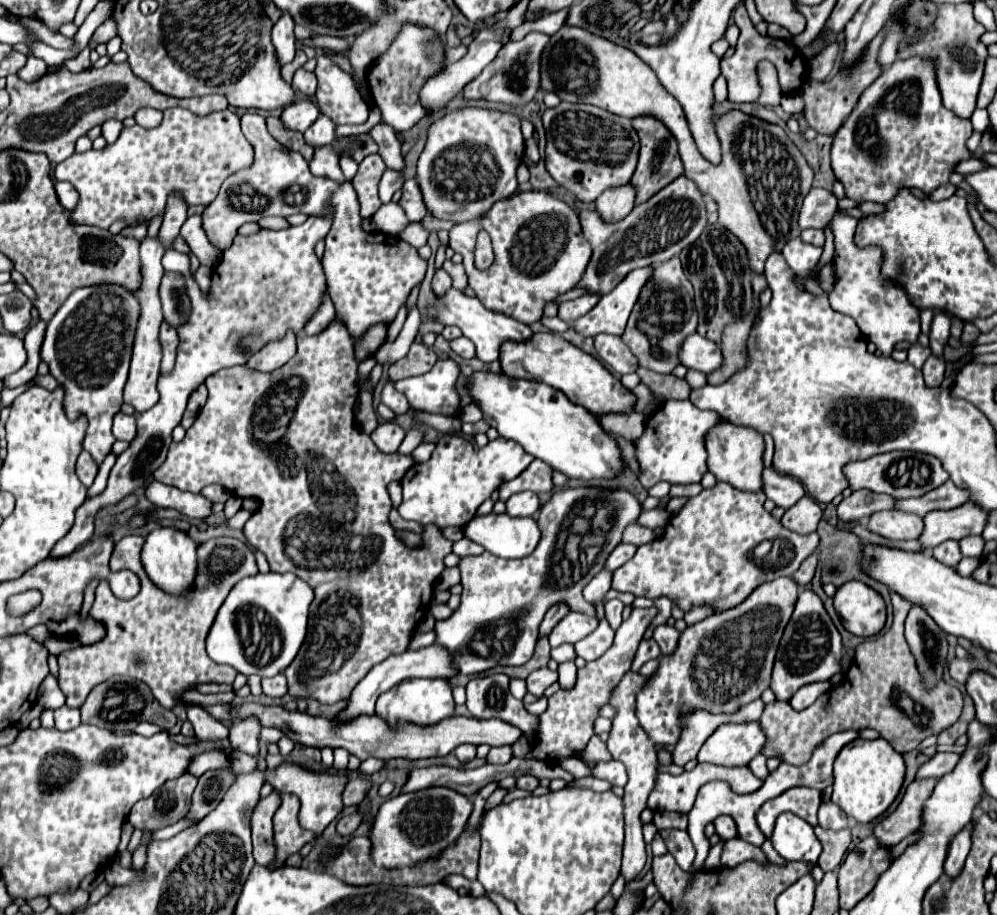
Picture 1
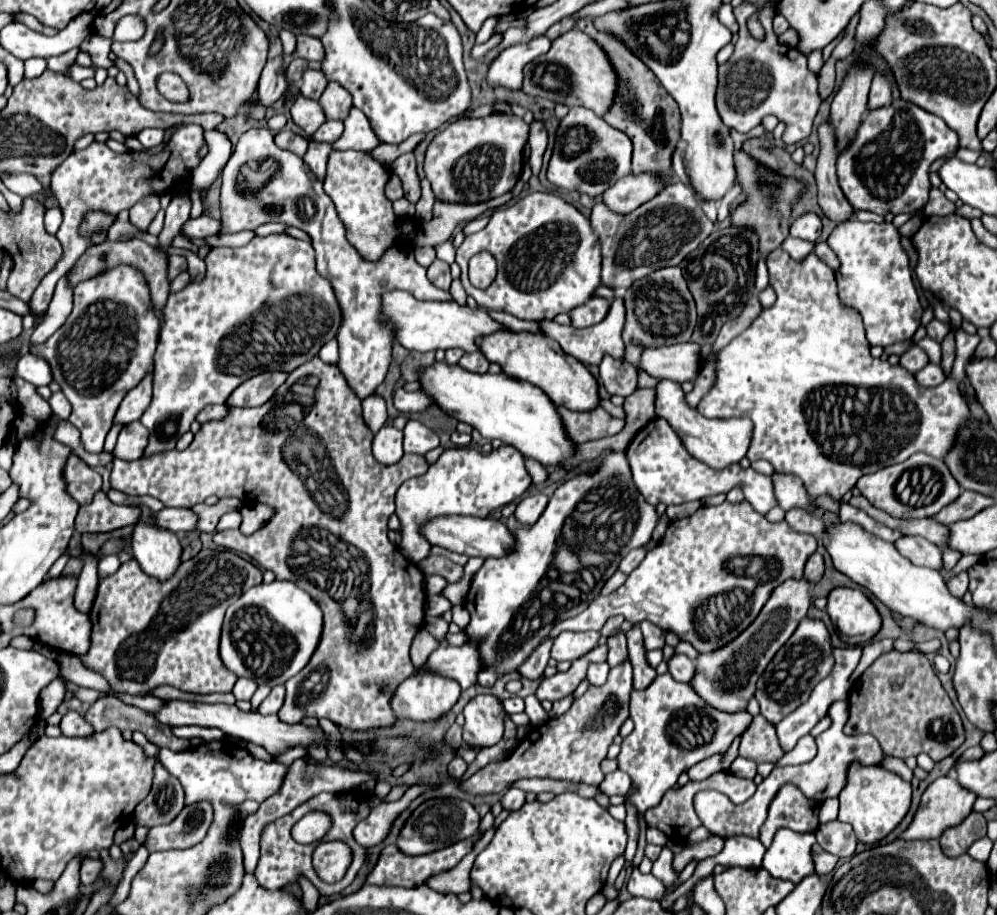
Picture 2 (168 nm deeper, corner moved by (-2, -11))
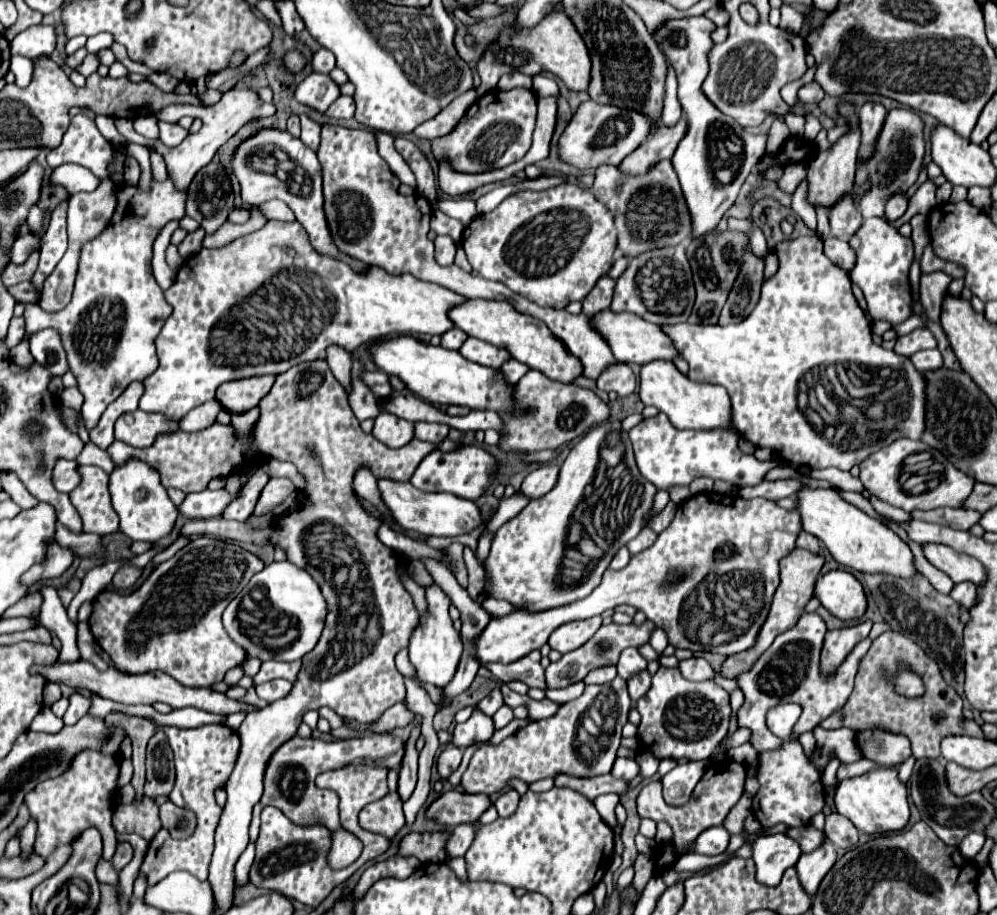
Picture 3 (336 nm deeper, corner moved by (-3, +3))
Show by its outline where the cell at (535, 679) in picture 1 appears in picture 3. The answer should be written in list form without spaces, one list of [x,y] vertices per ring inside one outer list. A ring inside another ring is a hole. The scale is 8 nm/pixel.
[[[645,621],[643,625],[615,625],[615,623],[609,623],[609,625],[601,625],[599,627],[599,633],[595,633],[595,637],[591,637],[591,641],[587,641],[587,645],[581,645],[579,649],[563,655],[557,663],[551,663],[545,673],[547,673],[547,689],[555,689],[555,687],[569,687],[571,683],[577,683],[577,681],[583,681],[583,677],[599,667],[599,665],[615,665],[615,661],[619,659],[619,653],[625,649],[625,647],[639,647],[643,643],[647,643],[651,631],[653,631],[653,623],[651,621]]]

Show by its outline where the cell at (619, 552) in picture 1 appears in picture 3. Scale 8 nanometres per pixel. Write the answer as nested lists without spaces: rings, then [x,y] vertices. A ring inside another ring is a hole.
[[[643,527],[643,531],[641,531],[635,539],[631,539],[631,541],[627,543],[627,549],[629,549],[631,555],[635,555],[635,553],[647,549],[649,545],[653,545],[655,539],[657,539],[657,533],[653,533],[649,527]]]

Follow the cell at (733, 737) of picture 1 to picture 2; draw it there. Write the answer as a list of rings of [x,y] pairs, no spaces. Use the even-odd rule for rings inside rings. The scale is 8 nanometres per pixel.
[[[714,755],[714,757],[704,759],[704,761],[700,761],[698,765],[690,767],[690,769],[688,769],[688,777],[690,777],[692,781],[704,781],[704,779],[708,779],[712,773],[722,771],[722,769],[720,769],[720,757],[722,757],[722,755]]]

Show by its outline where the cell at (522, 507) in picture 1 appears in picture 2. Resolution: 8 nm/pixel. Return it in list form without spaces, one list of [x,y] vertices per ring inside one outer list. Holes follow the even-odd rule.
[[[536,493],[536,495],[528,495],[524,497],[518,507],[516,507],[516,519],[524,525],[534,525],[538,521],[538,517],[544,513],[548,505],[548,497],[544,493]]]

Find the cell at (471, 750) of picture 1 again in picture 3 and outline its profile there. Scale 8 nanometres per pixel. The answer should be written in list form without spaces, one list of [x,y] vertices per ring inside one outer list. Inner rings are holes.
[[[447,745],[447,749],[437,759],[437,769],[441,779],[447,779],[459,767],[459,763],[461,763],[461,749],[455,745]]]

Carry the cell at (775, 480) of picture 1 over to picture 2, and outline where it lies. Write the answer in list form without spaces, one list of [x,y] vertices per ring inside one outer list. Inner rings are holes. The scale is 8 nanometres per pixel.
[[[652,419],[644,429],[640,429],[638,435],[632,439],[632,443],[628,445],[626,457],[632,467],[632,475],[638,491],[652,505],[658,503],[680,505],[710,495],[720,495],[720,493],[726,495],[730,489],[740,487],[746,501],[750,501],[750,505],[758,513],[768,513],[772,507],[776,507],[770,477],[760,475],[754,469],[742,469],[740,465],[728,467],[726,471],[710,471],[710,467],[706,467],[702,461],[694,459],[686,451],[680,437],[672,431],[672,427],[664,419]]]

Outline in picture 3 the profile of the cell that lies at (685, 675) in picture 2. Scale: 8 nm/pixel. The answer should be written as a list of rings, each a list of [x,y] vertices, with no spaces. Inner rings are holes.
[[[691,657],[691,659],[683,659],[679,661],[679,671],[685,679],[689,681],[703,681],[703,679],[711,679],[713,677],[713,669],[711,665],[703,659],[703,657]]]

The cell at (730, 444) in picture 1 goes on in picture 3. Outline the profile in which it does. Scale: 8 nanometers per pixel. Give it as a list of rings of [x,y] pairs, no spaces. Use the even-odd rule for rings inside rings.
[[[651,361],[641,369],[639,397],[645,405],[653,405],[665,415],[677,429],[713,431],[713,429],[735,429],[731,421],[731,399],[719,385],[697,385],[677,371],[671,361]]]

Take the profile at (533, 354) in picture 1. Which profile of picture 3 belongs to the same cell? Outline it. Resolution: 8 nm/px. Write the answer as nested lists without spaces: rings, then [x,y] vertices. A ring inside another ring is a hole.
[[[469,299],[463,305],[457,305],[455,309],[451,309],[451,321],[455,323],[455,327],[463,329],[471,337],[477,337],[495,347],[507,349],[511,357],[525,363],[529,369],[541,371],[553,381],[573,383],[577,377],[583,375],[583,363],[577,361],[571,353],[567,353],[567,347],[549,331],[549,327],[543,321],[515,311],[513,305],[505,301]]]

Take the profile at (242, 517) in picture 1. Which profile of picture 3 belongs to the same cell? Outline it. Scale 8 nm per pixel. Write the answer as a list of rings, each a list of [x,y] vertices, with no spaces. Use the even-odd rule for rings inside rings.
[[[269,479],[269,483],[265,485],[265,489],[261,491],[261,497],[255,505],[255,511],[253,515],[255,517],[261,517],[261,515],[267,515],[271,513],[277,505],[281,505],[291,493],[295,491],[293,483],[289,479]]]

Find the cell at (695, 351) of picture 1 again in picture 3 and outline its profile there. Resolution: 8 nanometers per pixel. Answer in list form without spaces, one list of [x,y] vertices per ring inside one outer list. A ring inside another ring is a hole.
[[[601,311],[599,315],[593,317],[595,327],[603,333],[603,337],[607,337],[607,343],[611,345],[611,351],[615,355],[617,361],[625,361],[625,363],[651,363],[657,359],[665,359],[665,361],[673,361],[679,357],[679,351],[675,349],[673,341],[669,339],[669,335],[665,331],[661,331],[659,325],[653,325],[637,315],[631,313],[613,313],[613,311]]]

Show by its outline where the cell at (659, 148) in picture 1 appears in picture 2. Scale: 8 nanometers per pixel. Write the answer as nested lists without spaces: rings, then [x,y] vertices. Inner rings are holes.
[[[582,17],[576,21],[580,31],[586,31],[594,41],[600,43],[602,51],[606,51],[610,63],[614,63],[614,73],[618,75],[618,95],[610,105],[610,111],[604,115],[604,121],[612,127],[624,131],[634,143],[632,155],[632,171],[644,173],[654,171],[668,179],[666,185],[672,181],[672,165],[670,157],[680,139],[680,111],[676,101],[668,95],[668,91],[658,83],[656,75],[624,45],[614,39],[614,35],[602,35],[602,31],[594,31],[594,23],[590,17]]]

